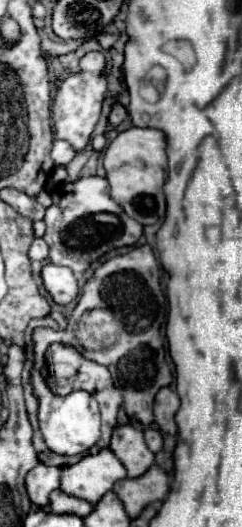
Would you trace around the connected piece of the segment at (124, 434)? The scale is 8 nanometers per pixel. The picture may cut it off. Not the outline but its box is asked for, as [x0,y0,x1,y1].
[109,425,155,477]

